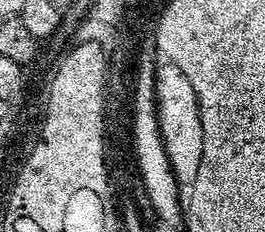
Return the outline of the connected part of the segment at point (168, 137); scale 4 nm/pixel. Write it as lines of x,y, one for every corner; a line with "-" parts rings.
162,59
156,65
154,94
158,130
169,155
174,178
179,188
190,189
195,182
195,174
199,174
199,162
203,162
203,122
199,118
199,102
195,98
195,89
191,82
187,82
187,74
179,70
174,59

